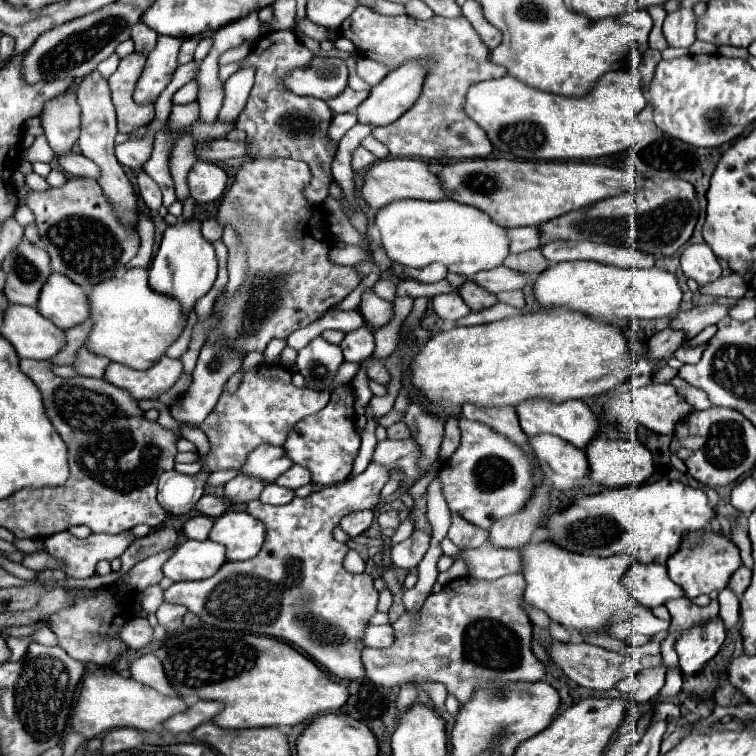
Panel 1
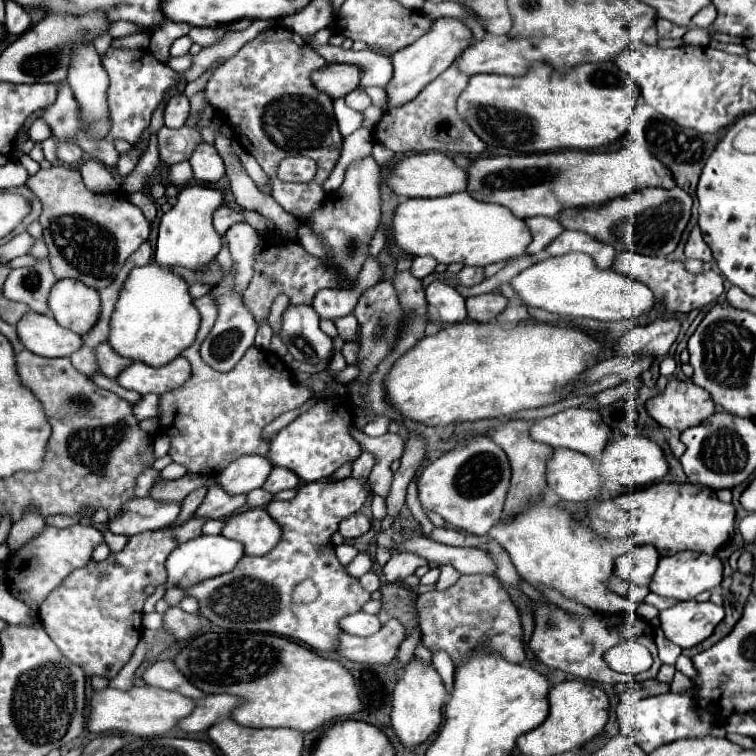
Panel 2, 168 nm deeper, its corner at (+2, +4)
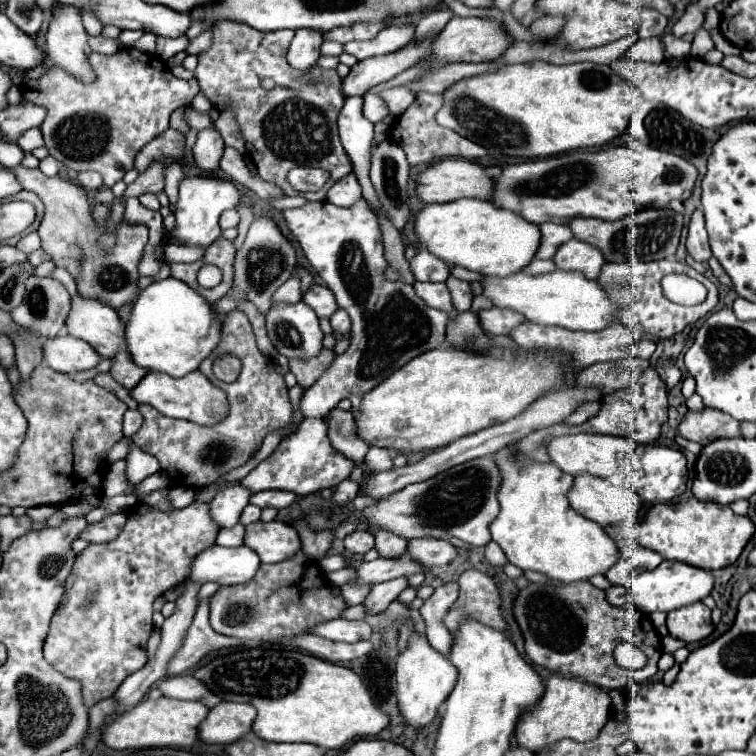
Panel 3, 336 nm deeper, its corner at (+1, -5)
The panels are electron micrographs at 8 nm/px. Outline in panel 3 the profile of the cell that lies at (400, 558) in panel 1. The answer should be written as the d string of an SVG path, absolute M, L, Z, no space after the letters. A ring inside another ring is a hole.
M398 577L398 579L384 581L380 585L374 585L372 591L370 591L370 595L364 601L366 613L368 615L382 613L406 587L408 587L408 579L406 577Z

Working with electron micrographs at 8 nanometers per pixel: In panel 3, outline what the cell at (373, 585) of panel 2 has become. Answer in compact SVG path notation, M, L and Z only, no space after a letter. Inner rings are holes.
M344 585L342 595L346 597L346 603L356 605L356 603L362 603L368 597L370 589L372 589L372 585Z

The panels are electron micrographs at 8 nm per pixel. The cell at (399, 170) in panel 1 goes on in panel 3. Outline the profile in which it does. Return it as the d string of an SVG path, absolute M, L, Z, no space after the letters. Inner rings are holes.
M442 159L424 169L416 181L416 197L424 203L450 203L462 197L490 199L490 195L492 195L492 179L486 175L484 167L470 163L466 159Z

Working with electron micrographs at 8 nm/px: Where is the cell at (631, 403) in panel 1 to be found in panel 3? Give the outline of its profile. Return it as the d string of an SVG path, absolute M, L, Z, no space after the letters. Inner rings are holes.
M704 407L702 411L686 411L678 425L678 433L688 439L706 445L708 441L716 437L736 437L740 435L738 431L738 421L734 421L730 415Z

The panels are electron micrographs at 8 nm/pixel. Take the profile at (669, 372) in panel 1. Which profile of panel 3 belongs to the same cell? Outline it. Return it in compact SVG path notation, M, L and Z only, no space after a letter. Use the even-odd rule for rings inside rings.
M598 401L584 403L584 405L580 405L580 407L566 419L566 423L568 423L568 425L582 425L582 423L588 421L592 415L596 415L598 409L600 409L600 403L598 403Z

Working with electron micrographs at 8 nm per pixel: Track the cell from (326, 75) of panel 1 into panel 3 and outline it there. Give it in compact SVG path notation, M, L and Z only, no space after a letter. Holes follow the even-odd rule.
M434 35L416 47L404 47L388 55L358 61L348 77L342 79L342 93L346 93L346 97L362 97L368 89L386 83L394 75L410 69L414 63L422 61L430 53L432 39Z

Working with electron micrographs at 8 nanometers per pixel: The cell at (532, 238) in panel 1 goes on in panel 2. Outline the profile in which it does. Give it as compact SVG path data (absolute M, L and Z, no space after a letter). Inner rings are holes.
M535 216L535 218L529 218L525 220L531 228L531 234L533 234L533 242L527 246L527 252L529 254L537 254L541 252L543 248L547 248L561 232L563 232L563 226L559 224L559 220L555 218L545 218L545 216Z

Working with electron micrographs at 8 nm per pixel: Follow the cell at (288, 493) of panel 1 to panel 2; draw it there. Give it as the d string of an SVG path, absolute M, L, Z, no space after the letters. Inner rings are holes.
M259 488L259 490L253 490L253 492L249 492L247 494L247 506L249 508L263 508L263 506L267 506L269 502L271 502L271 494L269 492L265 492L263 488Z

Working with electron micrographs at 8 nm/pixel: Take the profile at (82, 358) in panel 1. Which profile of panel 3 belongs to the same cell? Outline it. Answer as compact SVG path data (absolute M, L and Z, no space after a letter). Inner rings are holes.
M118 351L112 359L112 367L110 367L110 375L124 385L126 389L132 389L138 385L138 381L148 373L148 369L142 369L138 365L134 365L134 361L130 359L128 351Z

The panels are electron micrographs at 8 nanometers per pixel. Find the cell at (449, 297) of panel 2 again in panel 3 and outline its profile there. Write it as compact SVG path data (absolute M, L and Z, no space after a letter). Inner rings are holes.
M414 283L414 291L416 295L430 307L448 313L450 319L454 319L454 305L450 301L450 291L446 287L446 283Z

